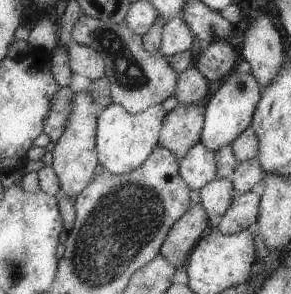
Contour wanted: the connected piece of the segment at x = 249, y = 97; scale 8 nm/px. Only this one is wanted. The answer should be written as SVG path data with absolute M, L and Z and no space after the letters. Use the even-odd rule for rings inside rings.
M230 71L222 81L218 81L220 85L216 87L214 93L208 95L206 105L202 109L202 129L200 129L200 143L208 149L208 151L218 151L224 145L230 145L232 139L236 139L236 135L240 135L246 127L250 127L250 117L252 111L258 103L260 97L260 87L254 81L252 75L248 73L238 73L238 71Z

